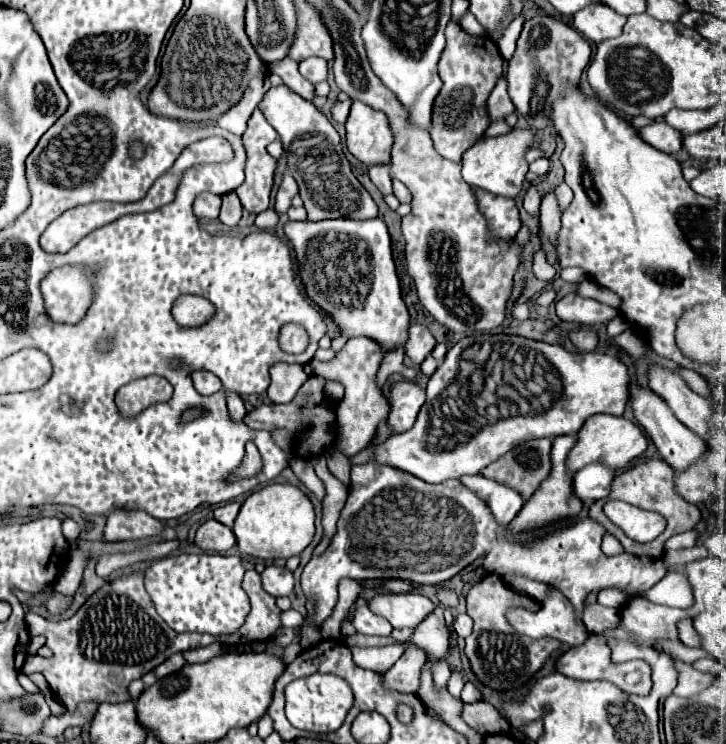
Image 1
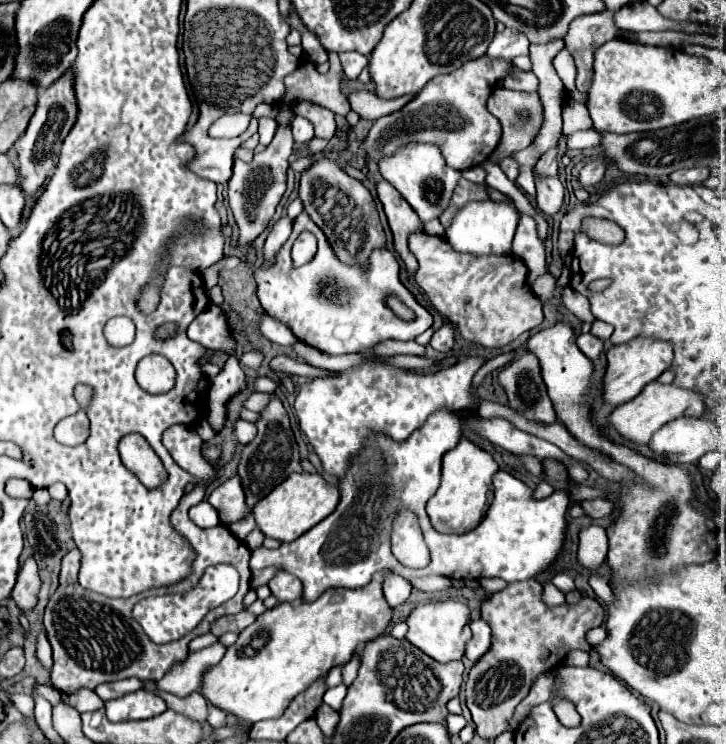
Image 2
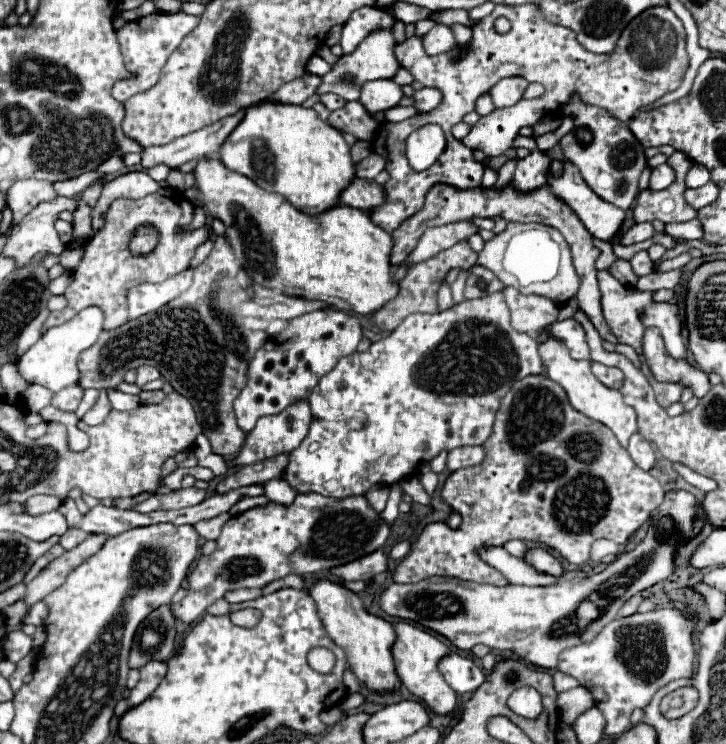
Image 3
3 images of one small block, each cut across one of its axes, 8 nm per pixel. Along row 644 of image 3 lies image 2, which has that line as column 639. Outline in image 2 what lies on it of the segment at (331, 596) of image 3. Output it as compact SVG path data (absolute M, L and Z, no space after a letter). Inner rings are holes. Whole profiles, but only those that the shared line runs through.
M636 338L628 344L620 344L620 346L612 346L606 352L606 374L602 378L602 398L604 402L612 404L612 406L620 406L630 402L634 396L640 394L640 390L656 380L664 370L668 370L668 366L672 364L672 346L668 342L662 340L652 340L652 338Z

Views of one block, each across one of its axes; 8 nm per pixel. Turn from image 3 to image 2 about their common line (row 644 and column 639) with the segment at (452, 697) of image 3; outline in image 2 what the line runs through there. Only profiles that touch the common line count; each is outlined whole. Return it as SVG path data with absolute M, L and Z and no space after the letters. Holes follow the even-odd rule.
M650 382L636 398L626 402L624 406L616 406L614 412L608 416L608 422L626 440L634 444L646 444L652 438L652 434L660 430L666 422L682 416L702 416L702 414L704 414L704 398L696 396L696 392L676 388L674 384Z

